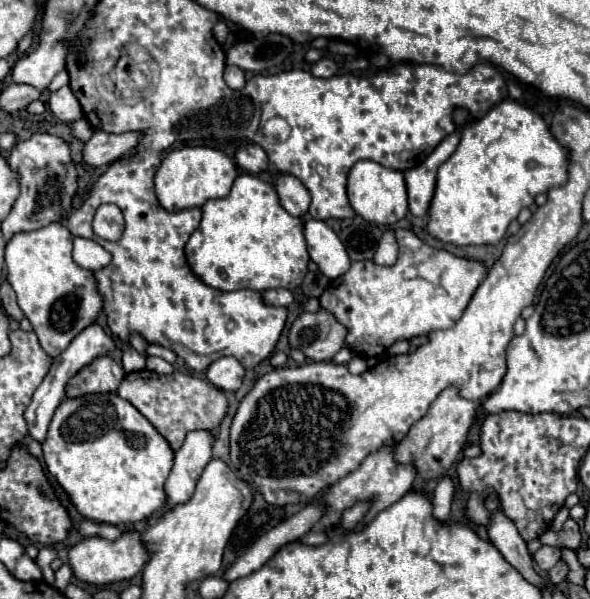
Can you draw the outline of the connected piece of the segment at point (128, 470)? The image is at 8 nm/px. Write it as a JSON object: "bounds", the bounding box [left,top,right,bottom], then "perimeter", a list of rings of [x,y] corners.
{"bounds":[42,394,174,526],"perimeter":[[[90,394],[62,402],[42,448],[48,472],[90,520],[130,526],[166,506],[164,484],[174,462],[172,446],[118,394]]]}

